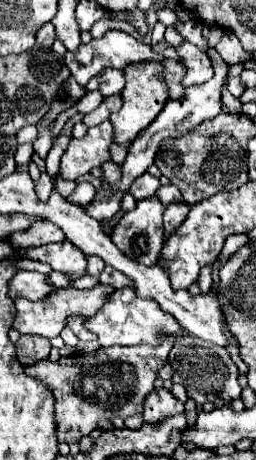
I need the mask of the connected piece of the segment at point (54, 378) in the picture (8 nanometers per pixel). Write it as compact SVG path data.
M162 339L158 345L106 347L94 353L74 353L56 363L50 363L48 359L38 361L24 371L26 375L48 385L56 399L54 419L58 441L78 443L80 437L90 435L90 431L96 429L96 423L102 417L110 419L112 415L118 415L126 419L142 411L146 395L154 389L156 371L166 363L172 343L174 339Z

